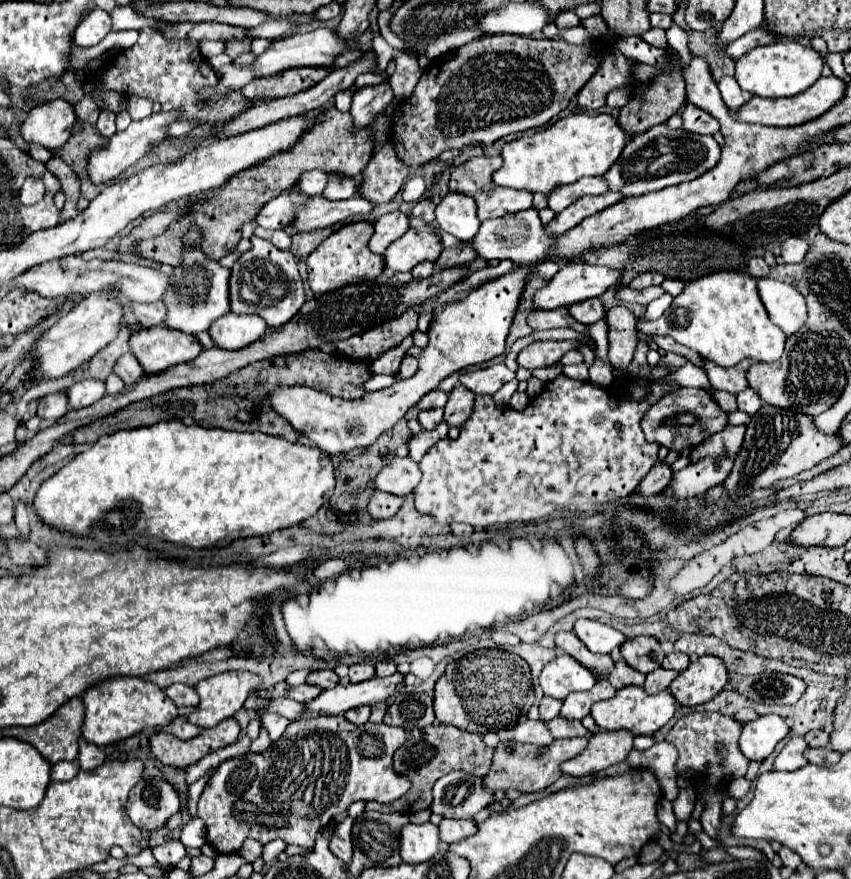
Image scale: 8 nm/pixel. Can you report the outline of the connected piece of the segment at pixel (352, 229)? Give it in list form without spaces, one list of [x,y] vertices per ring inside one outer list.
[[[360,220],[342,226],[340,230],[332,232],[320,246],[308,256],[308,284],[312,292],[326,294],[344,286],[344,282],[360,282],[364,278],[376,278],[382,274],[384,256],[372,254],[368,250],[368,238],[372,236],[372,222]]]

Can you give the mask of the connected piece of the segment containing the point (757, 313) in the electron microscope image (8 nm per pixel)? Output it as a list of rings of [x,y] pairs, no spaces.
[[[714,272],[688,282],[658,320],[638,318],[636,328],[648,338],[670,336],[718,366],[736,366],[744,358],[774,362],[782,356],[786,342],[784,332],[772,324],[764,310],[756,290],[756,280],[740,272]]]

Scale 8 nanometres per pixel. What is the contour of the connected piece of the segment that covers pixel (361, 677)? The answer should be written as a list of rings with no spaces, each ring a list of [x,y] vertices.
[[[368,662],[352,664],[352,666],[350,666],[350,674],[348,674],[350,682],[364,682],[364,680],[370,680],[370,678],[374,678],[374,676],[376,676],[376,670],[374,670],[374,666],[368,664]]]

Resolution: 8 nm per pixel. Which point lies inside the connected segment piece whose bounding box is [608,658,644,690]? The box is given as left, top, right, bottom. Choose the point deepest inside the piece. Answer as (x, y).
(623, 675)

